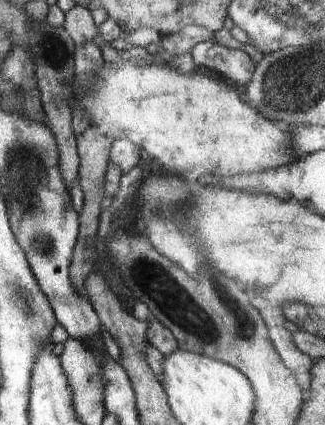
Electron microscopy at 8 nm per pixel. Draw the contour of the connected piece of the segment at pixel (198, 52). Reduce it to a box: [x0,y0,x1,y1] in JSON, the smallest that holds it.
[190,40,255,87]

